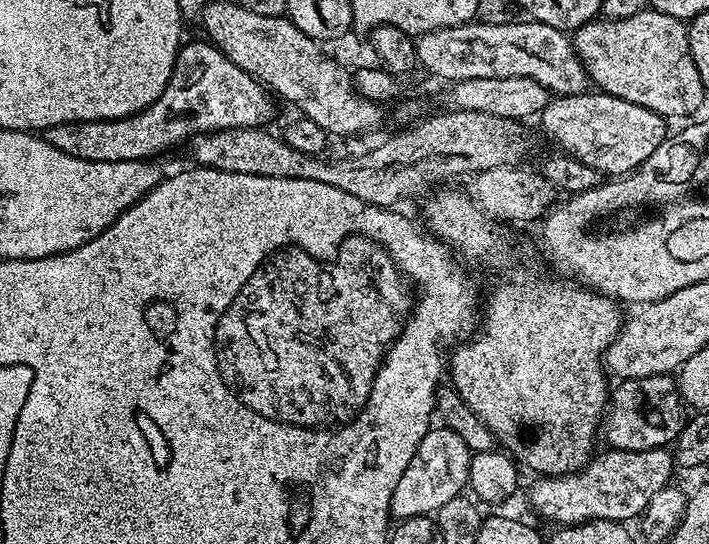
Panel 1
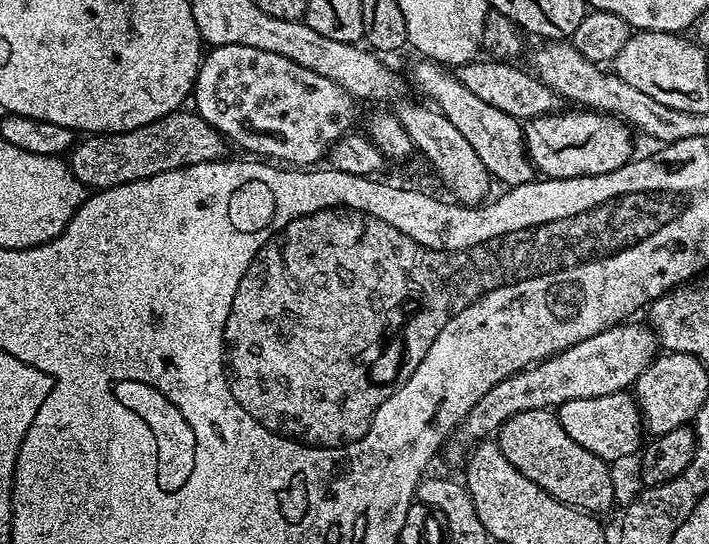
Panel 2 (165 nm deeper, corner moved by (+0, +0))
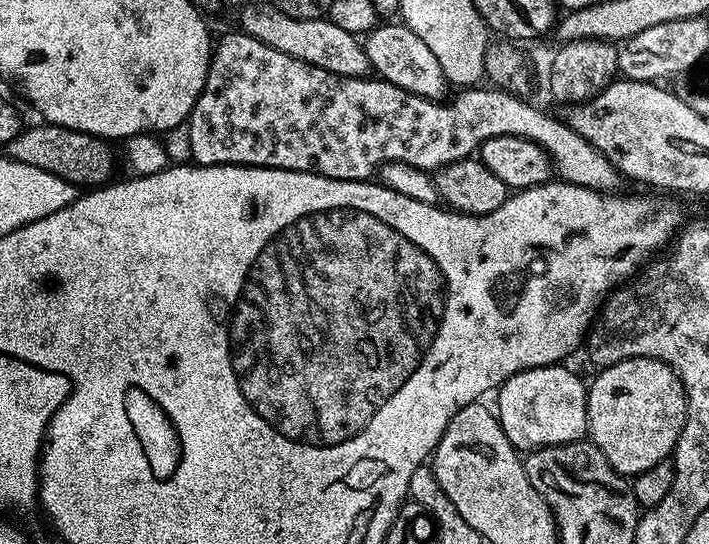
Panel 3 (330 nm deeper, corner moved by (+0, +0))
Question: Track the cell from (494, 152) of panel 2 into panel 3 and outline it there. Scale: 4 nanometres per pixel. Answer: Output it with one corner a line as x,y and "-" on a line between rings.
381,23
367,33
363,46
372,63
372,72
379,79
427,100
441,99
445,95
443,92
449,91
449,82
442,74
442,66
438,66
438,58
434,58
434,50
430,50
430,46
426,46
426,42
422,42
422,38
418,38
407,24

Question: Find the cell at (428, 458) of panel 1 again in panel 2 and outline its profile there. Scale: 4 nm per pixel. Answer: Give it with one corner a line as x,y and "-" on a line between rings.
625,322
594,334
582,342
572,344
555,356
547,356
535,366
529,366
498,382
471,408
470,414
461,422
461,427
446,444
444,454
452,464
465,461
470,447
481,443
514,414
526,410
559,408
578,398
605,397
608,394
627,391
639,376
652,365
658,355
658,337
647,323

